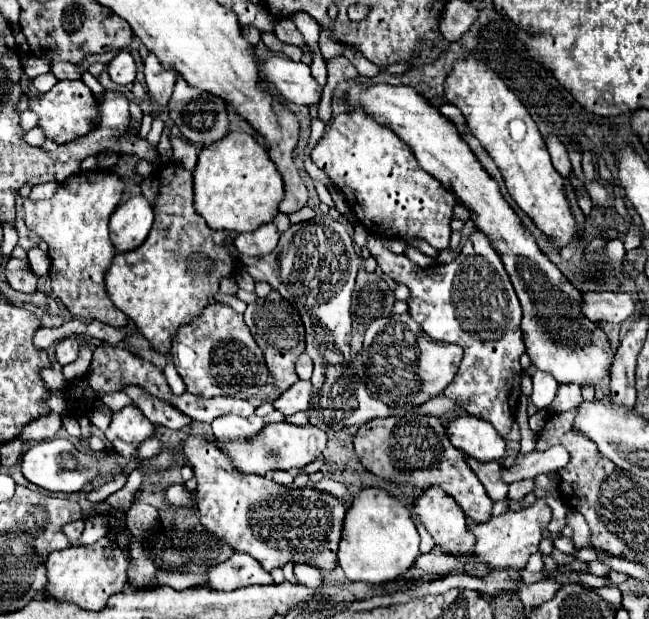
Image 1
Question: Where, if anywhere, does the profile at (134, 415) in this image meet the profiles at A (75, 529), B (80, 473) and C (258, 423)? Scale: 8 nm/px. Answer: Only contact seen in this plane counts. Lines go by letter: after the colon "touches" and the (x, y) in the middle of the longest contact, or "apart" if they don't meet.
A: apart
B: touches (112, 448)
C: apart

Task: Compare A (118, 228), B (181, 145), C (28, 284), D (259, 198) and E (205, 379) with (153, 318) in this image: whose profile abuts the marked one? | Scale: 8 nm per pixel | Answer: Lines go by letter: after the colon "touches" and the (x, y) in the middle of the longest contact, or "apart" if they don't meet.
A: touches (145, 238)
B: touches (183, 166)
C: apart
D: touches (201, 215)
E: touches (184, 325)

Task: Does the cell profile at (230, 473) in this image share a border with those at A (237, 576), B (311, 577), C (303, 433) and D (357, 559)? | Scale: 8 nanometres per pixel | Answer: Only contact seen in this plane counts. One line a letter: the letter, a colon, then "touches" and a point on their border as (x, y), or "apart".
A: touches (255, 559)
B: touches (311, 565)
C: touches (231, 458)
D: touches (341, 531)

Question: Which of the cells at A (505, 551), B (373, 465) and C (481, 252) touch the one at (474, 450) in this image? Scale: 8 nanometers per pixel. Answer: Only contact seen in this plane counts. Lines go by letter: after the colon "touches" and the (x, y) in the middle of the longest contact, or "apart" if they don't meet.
A: apart
B: touches (454, 445)
C: touches (486, 421)

